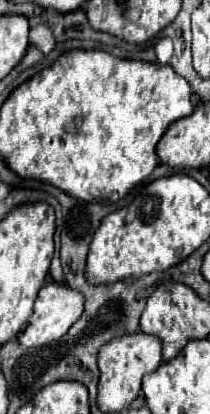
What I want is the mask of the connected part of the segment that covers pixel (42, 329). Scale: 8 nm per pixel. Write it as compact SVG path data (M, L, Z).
M47 283L39 291L27 327L19 333L19 343L25 347L37 347L57 341L81 317L81 309L81 293L73 293L73 289L65 285Z

